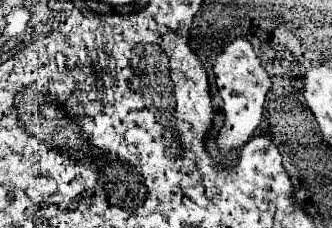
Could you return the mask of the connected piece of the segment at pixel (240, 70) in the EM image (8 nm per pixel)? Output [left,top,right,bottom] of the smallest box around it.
[214,38,272,156]

